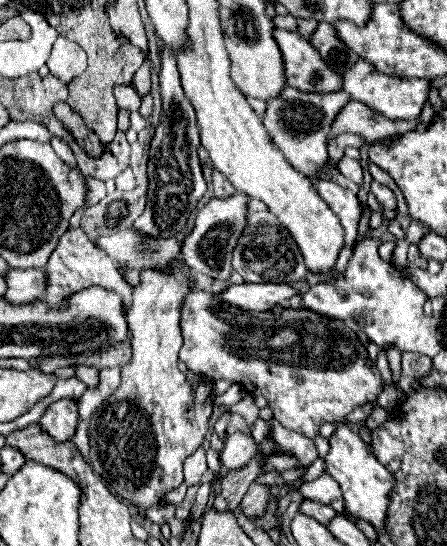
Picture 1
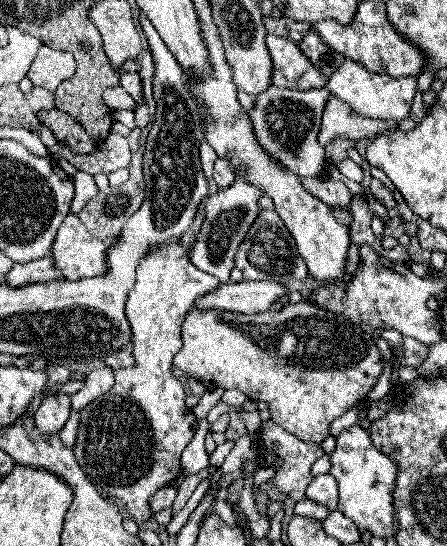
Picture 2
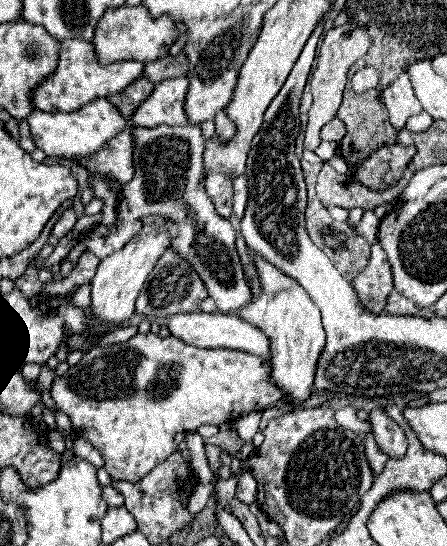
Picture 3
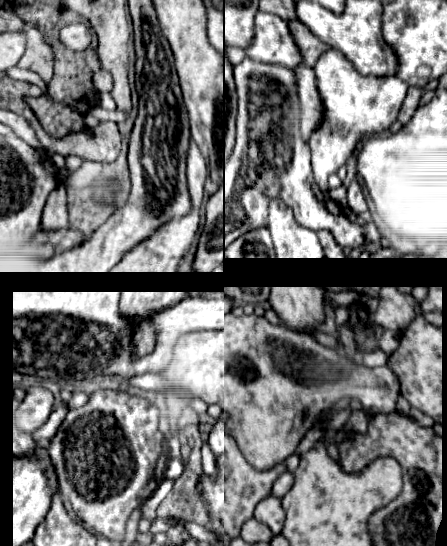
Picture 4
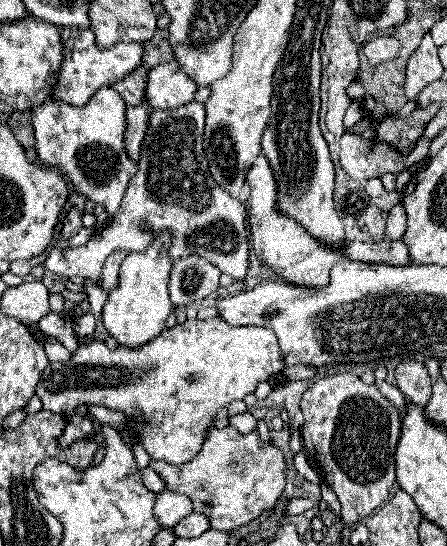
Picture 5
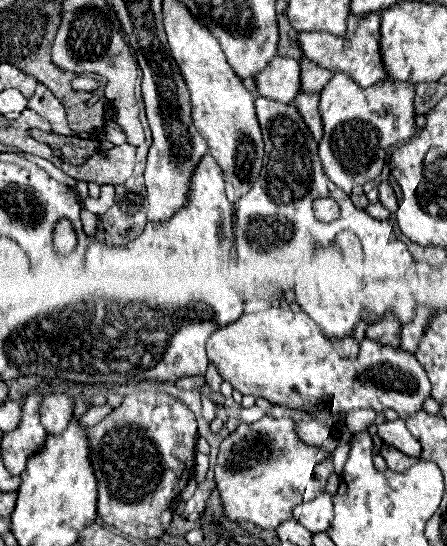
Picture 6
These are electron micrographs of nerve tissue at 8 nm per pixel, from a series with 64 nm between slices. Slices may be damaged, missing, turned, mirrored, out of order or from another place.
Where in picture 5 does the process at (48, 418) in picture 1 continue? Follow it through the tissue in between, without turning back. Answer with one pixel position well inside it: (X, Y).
(414, 383)

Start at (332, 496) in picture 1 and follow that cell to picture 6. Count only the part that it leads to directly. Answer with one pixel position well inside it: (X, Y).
(316, 516)

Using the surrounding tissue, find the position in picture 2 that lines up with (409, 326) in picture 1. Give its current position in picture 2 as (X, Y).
(413, 318)

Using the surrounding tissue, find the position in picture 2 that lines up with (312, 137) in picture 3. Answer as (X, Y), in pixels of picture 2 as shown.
(133, 103)

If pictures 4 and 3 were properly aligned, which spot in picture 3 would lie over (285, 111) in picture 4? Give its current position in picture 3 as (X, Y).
(155, 161)

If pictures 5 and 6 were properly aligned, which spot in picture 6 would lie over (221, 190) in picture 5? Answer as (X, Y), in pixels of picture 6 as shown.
(252, 184)

